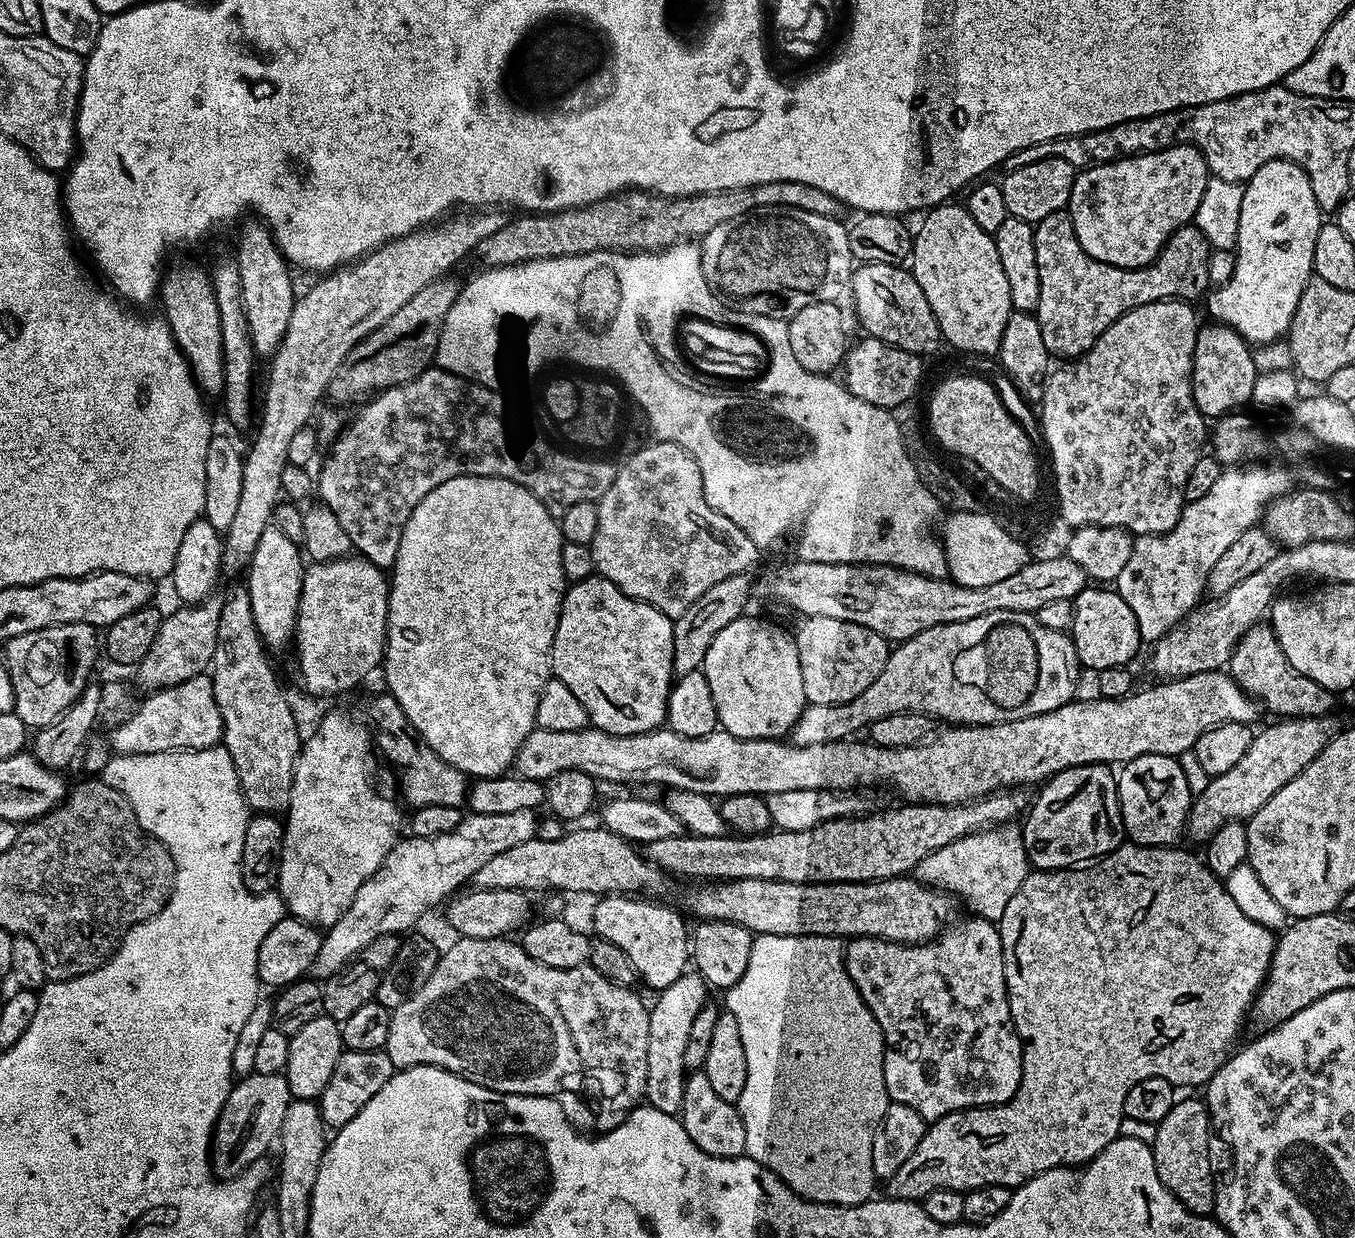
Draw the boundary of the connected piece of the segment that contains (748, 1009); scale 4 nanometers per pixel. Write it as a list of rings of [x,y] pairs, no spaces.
[[[756,936],[750,950],[750,963],[746,974],[733,988],[727,989],[728,1004],[726,1011],[738,1018],[738,1030],[742,1033],[742,1047],[746,1049],[746,1087],[742,1090],[739,1102],[742,1126],[746,1126],[746,1155],[766,1166],[777,1178],[805,1200],[816,1200],[820,1204],[861,1204],[873,1199],[872,1159],[870,1150],[874,1134],[886,1114],[888,1091],[884,1081],[884,1035],[870,1010],[864,1005],[864,999],[858,994],[854,982],[844,969],[843,939],[834,936]]]

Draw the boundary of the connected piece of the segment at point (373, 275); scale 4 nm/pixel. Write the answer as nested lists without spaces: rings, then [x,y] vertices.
[[[460,210],[427,228],[418,228],[416,231],[398,237],[397,240],[388,240],[381,248],[375,248],[359,260],[345,264],[327,274],[321,275],[320,280],[308,293],[297,299],[294,310],[290,314],[290,326],[286,326],[286,334],[278,346],[278,350],[271,356],[268,368],[268,386],[264,390],[264,409],[258,412],[258,427],[255,429],[256,441],[252,449],[247,450],[244,456],[244,473],[242,474],[242,494],[239,495],[238,511],[231,521],[226,535],[223,537],[222,568],[225,573],[240,572],[247,569],[254,558],[254,550],[258,550],[258,538],[262,538],[262,530],[266,530],[277,515],[276,503],[282,500],[282,470],[289,464],[287,454],[289,443],[293,435],[309,427],[317,415],[316,407],[320,399],[325,399],[330,382],[336,376],[338,366],[350,354],[358,342],[366,339],[371,332],[378,330],[386,318],[406,306],[422,286],[430,286],[430,282],[447,277],[448,272],[464,255],[475,253],[478,242],[482,238],[490,238],[494,230],[502,230],[506,222],[500,210]]]

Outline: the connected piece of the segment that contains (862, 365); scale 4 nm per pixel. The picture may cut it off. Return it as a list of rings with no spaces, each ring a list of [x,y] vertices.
[[[863,338],[848,350],[844,371],[846,370],[845,385],[855,399],[865,400],[875,408],[896,410],[899,404],[904,404],[916,392],[920,384],[920,375],[924,368],[921,357],[901,348],[890,346],[881,340]]]

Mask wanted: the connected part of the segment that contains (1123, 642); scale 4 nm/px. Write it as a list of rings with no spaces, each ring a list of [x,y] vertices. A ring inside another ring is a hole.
[[[1087,586],[1072,600],[1072,609],[1074,618],[1070,635],[1081,669],[1092,668],[1091,671],[1097,673],[1131,665],[1136,651],[1142,647],[1142,641],[1138,618],[1134,618],[1134,610],[1126,606],[1126,598],[1122,598],[1119,592],[1108,586]]]

